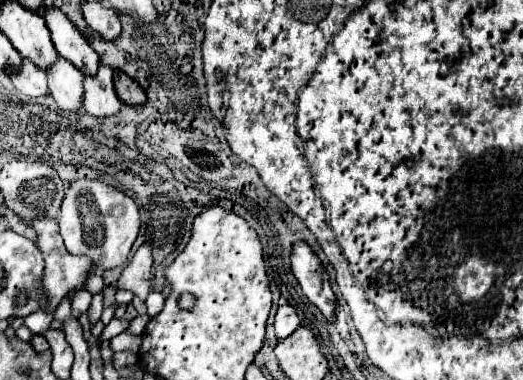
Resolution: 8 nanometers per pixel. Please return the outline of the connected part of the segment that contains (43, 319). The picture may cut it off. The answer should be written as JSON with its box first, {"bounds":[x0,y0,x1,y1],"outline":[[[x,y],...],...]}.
{"bounds":[25,309,53,334],"outline":[[[39,309],[39,313],[35,313],[35,315],[31,313],[25,319],[25,325],[31,329],[32,334],[42,334],[51,329],[51,321],[53,321],[53,317],[49,313],[45,313],[43,309]]]}

